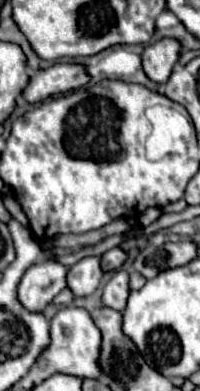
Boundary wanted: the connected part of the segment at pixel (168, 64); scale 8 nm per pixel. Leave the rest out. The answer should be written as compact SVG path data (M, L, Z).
M160 39L154 45L146 45L142 51L142 67L154 83L166 83L180 53L176 39Z

